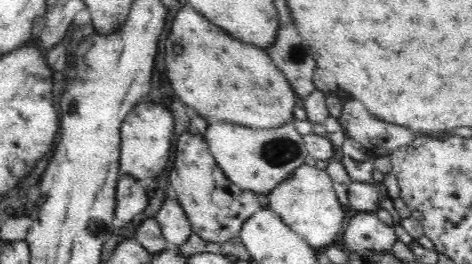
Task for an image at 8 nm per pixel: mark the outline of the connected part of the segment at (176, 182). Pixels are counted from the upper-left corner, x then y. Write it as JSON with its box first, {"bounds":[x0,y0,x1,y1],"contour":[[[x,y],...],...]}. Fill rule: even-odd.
{"bounds":[169,132,260,243],"contour":[[[183,132],[175,138],[173,168],[169,170],[169,190],[186,212],[193,233],[207,243],[223,243],[239,237],[244,221],[260,209],[255,193],[242,190],[233,184],[222,172],[203,135],[195,132]]]}

